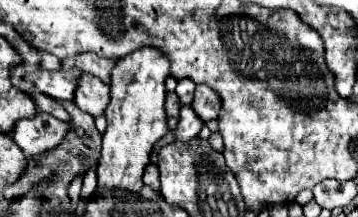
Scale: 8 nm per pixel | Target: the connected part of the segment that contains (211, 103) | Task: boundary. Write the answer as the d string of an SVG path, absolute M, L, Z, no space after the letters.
M197 85L191 109L197 113L197 117L203 123L207 123L211 119L217 119L217 113L221 109L219 107L219 95L213 93L213 89L207 89L207 85Z

